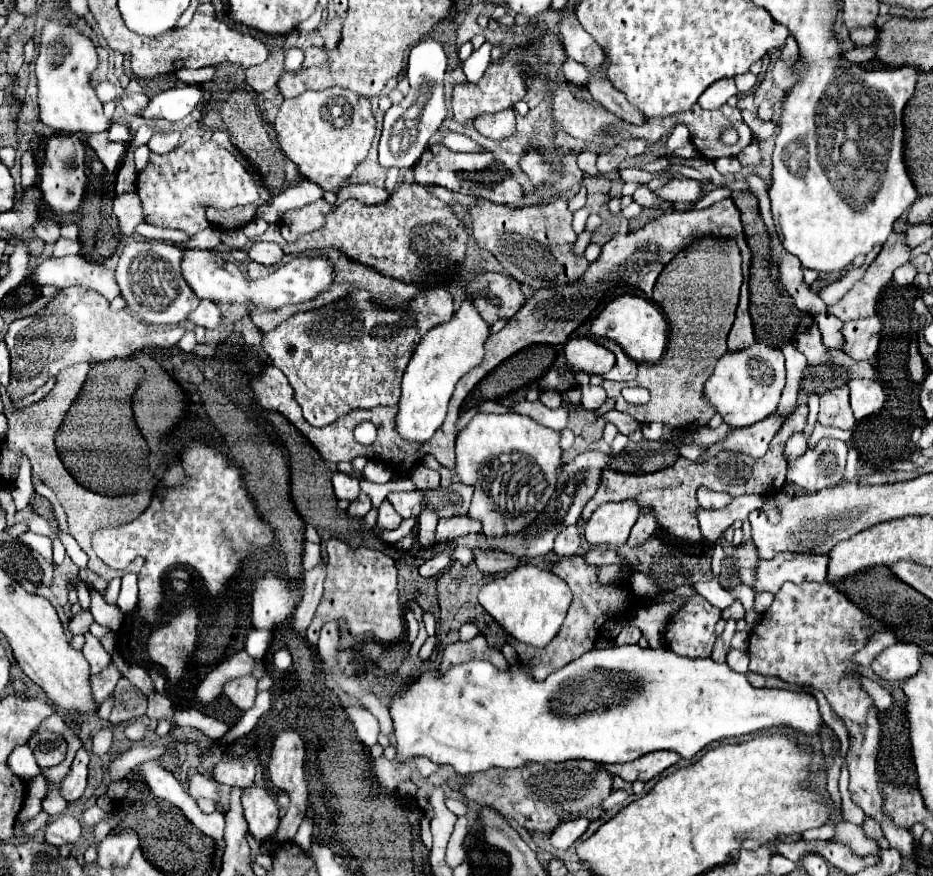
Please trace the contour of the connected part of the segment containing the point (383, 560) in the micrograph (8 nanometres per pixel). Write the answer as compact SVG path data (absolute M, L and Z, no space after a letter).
M338 538L328 540L326 552L328 576L324 582L324 596L316 608L308 632L320 632L320 628L330 620L346 620L350 634L372 632L384 644L401 640L404 636L404 620L399 603L398 571L393 559L380 550L352 550Z

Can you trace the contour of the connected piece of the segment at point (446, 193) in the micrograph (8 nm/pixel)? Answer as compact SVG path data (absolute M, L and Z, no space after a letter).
M434 184L428 186L428 189L432 194L436 194L440 200L444 200L448 206L458 206L458 200L454 198L454 194L450 190Z

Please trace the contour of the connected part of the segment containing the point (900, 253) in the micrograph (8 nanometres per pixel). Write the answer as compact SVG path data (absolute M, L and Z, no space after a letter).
M894 232L894 234L890 234L890 238L886 240L886 244L884 244L884 248L882 248L882 252L876 256L876 260L874 260L874 262L870 264L870 268L866 270L864 278L862 278L860 282L856 282L854 288L852 288L838 304L828 306L826 310L828 310L832 316L840 318L842 322L850 322L850 320L874 316L874 312L876 312L876 302L878 302L878 298L880 298L880 292L882 292L882 288L892 280L892 272L894 272L898 266L902 266L904 262L910 260L908 248L910 248L910 246L906 246L906 234L904 234L904 232Z

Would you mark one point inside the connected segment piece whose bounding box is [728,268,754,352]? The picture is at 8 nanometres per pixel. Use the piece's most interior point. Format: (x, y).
(742, 334)

